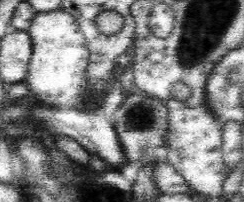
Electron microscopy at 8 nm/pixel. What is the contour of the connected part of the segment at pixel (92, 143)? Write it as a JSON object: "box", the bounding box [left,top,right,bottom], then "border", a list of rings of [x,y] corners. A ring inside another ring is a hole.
{"box":[28,70,128,170],"border":[[[116,70],[116,76],[110,84],[110,94],[106,96],[106,100],[98,108],[90,106],[88,110],[74,110],[74,108],[44,108],[42,104],[36,104],[36,106],[28,108],[28,114],[32,114],[32,120],[58,130],[62,136],[74,138],[78,144],[82,144],[82,148],[90,156],[98,156],[102,162],[106,162],[108,168],[114,168],[114,170],[124,168],[126,170],[128,162],[126,162],[126,156],[122,152],[118,130],[114,130],[114,112],[118,112],[120,104],[124,104],[124,100],[126,100],[122,86],[120,86],[120,80],[118,80],[120,76],[122,76],[122,70]]]}

